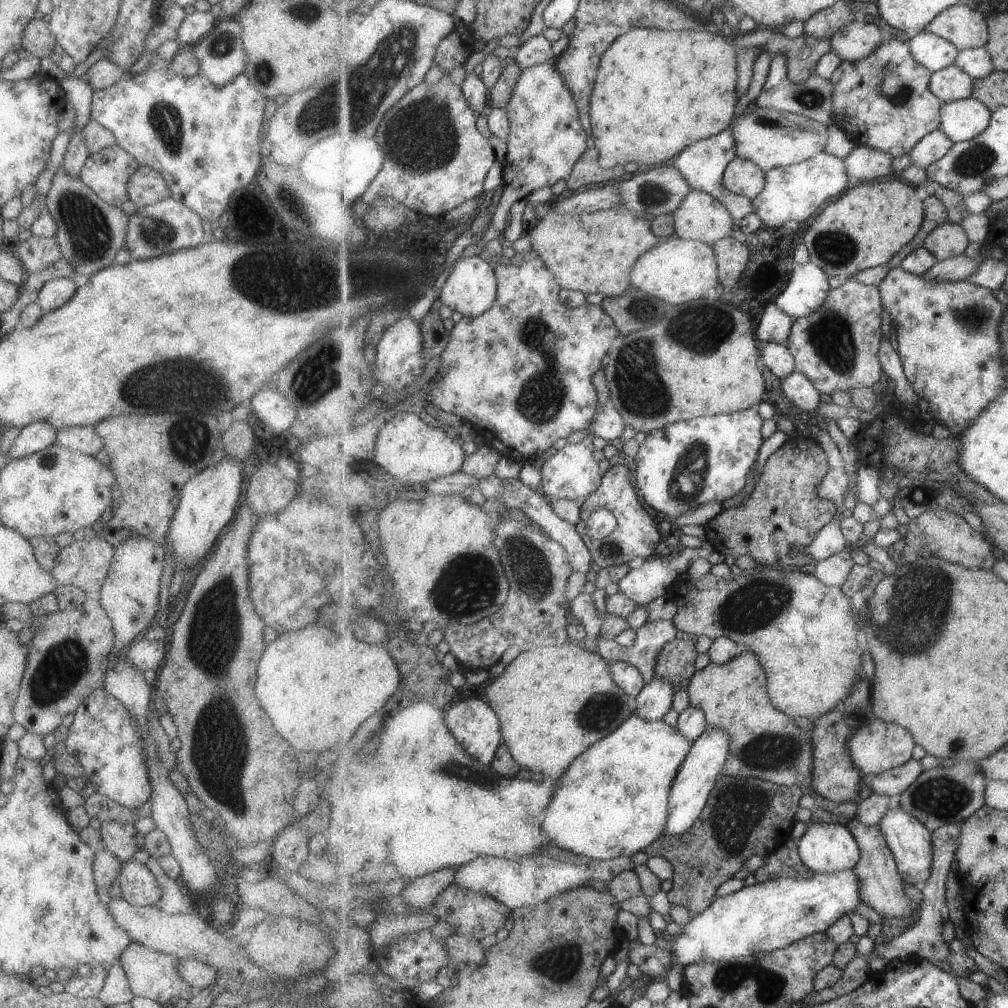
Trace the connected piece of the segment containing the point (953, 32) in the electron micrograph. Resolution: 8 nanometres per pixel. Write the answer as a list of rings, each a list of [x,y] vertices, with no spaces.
[[[974,2],[958,3],[941,12],[925,31],[945,38],[960,50],[985,47],[990,39],[986,18],[975,10]]]

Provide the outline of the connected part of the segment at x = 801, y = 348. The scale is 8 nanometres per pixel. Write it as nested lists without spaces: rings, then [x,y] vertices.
[[[847,280],[837,289],[830,290],[823,305],[810,316],[796,320],[786,344],[794,354],[796,371],[804,373],[815,384],[819,393],[847,393],[858,387],[880,388],[886,380],[878,353],[882,346],[881,311],[883,310],[882,290],[879,285],[865,285]]]

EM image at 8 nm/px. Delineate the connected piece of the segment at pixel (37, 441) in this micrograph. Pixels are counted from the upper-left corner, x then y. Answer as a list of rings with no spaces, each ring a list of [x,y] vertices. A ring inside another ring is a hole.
[[[42,421],[26,425],[20,430],[19,435],[7,450],[7,462],[41,451],[43,448],[52,445],[55,432],[55,429]]]

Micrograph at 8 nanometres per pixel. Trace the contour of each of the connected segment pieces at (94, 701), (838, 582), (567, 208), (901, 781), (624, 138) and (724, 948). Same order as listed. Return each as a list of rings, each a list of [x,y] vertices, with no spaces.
[[[103,688],[91,692],[75,708],[73,722],[68,727],[67,739],[65,740],[66,753],[75,758],[75,761],[83,770],[83,777],[87,782],[97,787],[97,793],[109,798],[118,806],[126,810],[140,808],[150,798],[150,785],[147,780],[144,753],[142,752],[142,739],[134,721],[128,711],[110,696]]]
[[[843,550],[830,558],[815,562],[809,570],[822,584],[841,587],[855,565],[850,553],[851,551]]]
[[[607,184],[577,194],[566,193],[552,204],[549,214],[528,232],[532,251],[542,257],[547,269],[560,281],[562,289],[583,290],[585,295],[602,293],[605,298],[622,296],[632,287],[631,272],[635,262],[662,242],[652,232],[651,218],[623,208],[620,198],[618,184]]]
[[[911,758],[906,764],[894,767],[882,774],[864,775],[862,782],[871,787],[874,793],[897,799],[923,773],[923,766],[919,761]]]
[[[646,27],[633,28],[627,35],[622,35],[602,57],[597,83],[594,87],[594,95],[590,103],[590,118],[592,123],[591,137],[595,147],[600,153],[600,164],[602,168],[611,169],[618,165],[634,162],[640,168],[664,165],[671,158],[676,158],[685,148],[691,147],[695,142],[707,139],[721,132],[727,131],[735,122],[735,118],[740,114],[742,98],[737,96],[737,48],[733,42],[724,38],[712,28],[702,31],[647,29]]]
[[[853,871],[829,875],[817,873],[805,879],[777,878],[745,886],[741,891],[717,897],[715,903],[705,911],[680,926],[681,933],[674,936],[672,947],[668,949],[670,964],[675,962],[685,968],[700,961],[719,961],[776,952],[814,933],[826,932],[839,918],[853,913],[860,902],[860,883]]]

